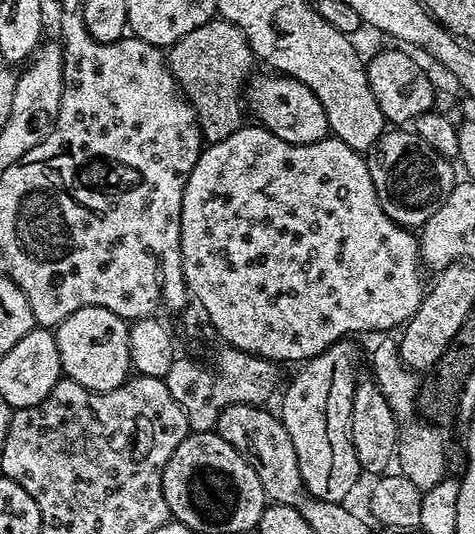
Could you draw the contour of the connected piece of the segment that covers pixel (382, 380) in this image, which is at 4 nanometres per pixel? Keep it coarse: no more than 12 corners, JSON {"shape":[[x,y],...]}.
{"shape":[[380,337],[372,379],[398,422],[400,475],[425,491],[446,477],[440,429],[417,417],[418,375]]}

